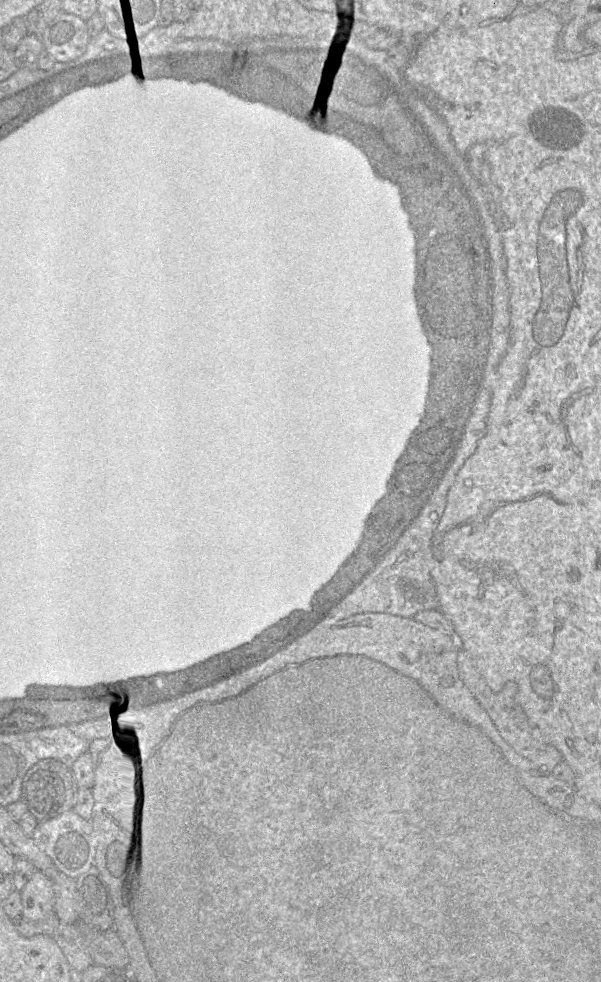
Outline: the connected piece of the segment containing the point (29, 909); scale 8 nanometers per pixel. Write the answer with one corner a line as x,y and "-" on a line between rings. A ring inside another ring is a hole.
36,871
22,888
20,894
21,918
38,921
53,911
53,884
44,873

